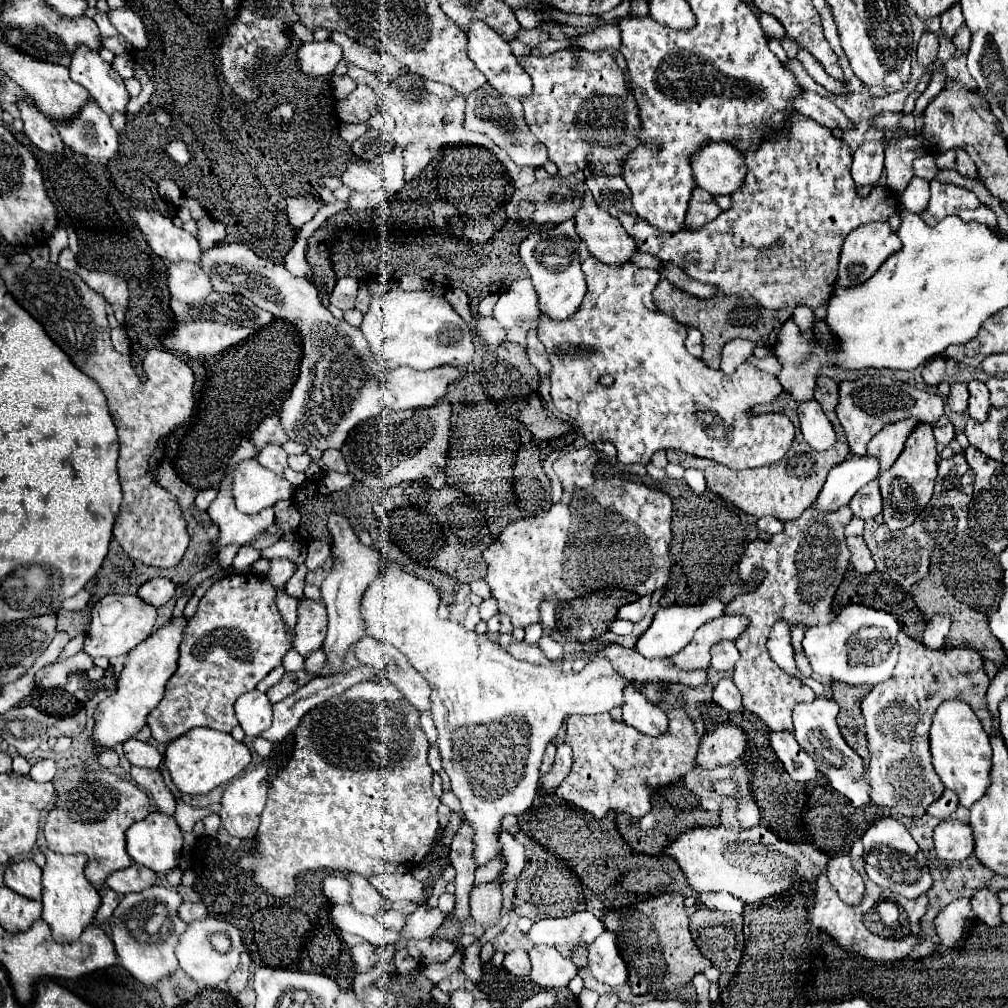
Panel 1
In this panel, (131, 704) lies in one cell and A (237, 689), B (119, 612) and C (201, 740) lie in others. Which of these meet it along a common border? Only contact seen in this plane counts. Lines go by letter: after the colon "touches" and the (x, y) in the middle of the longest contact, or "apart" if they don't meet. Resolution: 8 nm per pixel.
A: touches (171, 675)
B: touches (138, 644)
C: apart

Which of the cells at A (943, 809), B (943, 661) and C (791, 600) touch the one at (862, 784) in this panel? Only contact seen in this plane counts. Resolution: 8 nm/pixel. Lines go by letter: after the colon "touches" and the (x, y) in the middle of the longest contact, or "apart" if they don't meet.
A: apart
B: touches (869, 786)
C: touches (794, 707)

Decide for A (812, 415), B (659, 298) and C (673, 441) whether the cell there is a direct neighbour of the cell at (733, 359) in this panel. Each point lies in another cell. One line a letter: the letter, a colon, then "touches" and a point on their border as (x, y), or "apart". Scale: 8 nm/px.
A: apart
B: touches (738, 337)
C: touches (733, 371)

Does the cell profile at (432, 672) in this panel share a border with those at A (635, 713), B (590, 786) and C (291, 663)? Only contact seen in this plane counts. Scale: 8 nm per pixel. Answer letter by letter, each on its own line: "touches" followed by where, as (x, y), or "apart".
A: touches (641, 692)
B: touches (585, 714)
C: apart

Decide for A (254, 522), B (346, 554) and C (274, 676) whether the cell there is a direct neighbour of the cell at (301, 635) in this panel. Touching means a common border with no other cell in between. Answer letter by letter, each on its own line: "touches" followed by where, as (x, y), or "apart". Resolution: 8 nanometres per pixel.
A: apart
B: touches (327, 623)
C: apart

